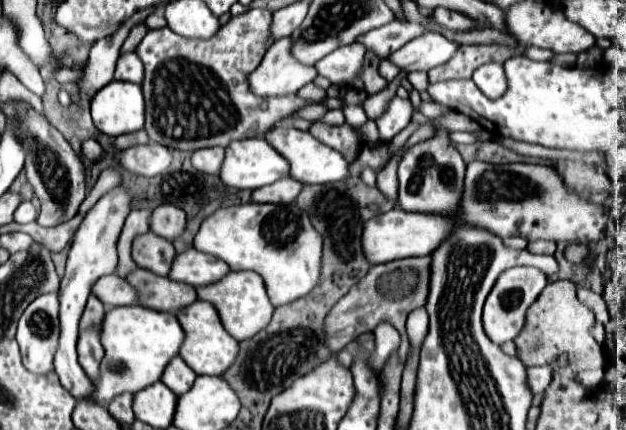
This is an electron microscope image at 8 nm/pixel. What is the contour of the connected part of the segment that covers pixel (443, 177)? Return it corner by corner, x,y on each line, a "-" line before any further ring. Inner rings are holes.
437,128
431,140
409,148
399,164
399,206
407,212
455,214
455,210
459,210
459,198
463,196
465,166
457,148
451,146
449,132

